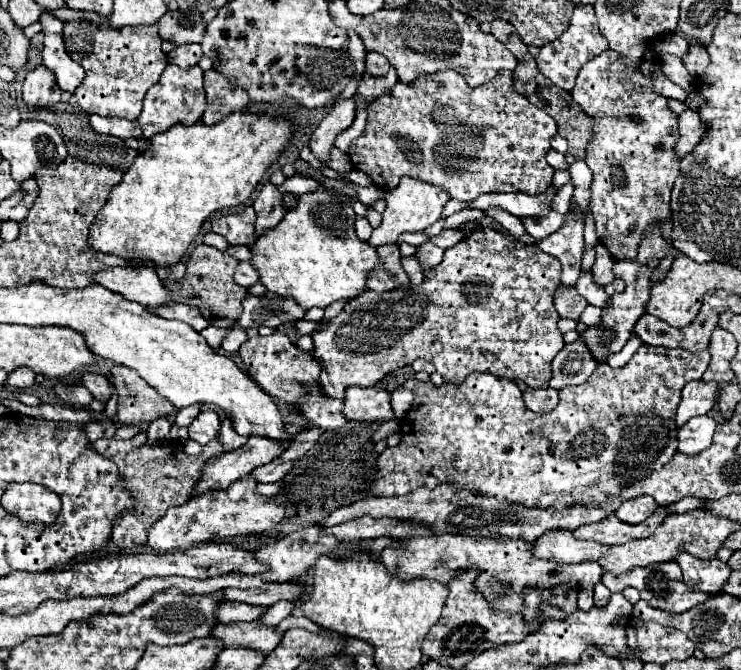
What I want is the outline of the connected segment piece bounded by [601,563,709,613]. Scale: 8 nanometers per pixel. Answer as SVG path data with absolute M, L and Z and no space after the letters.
M657 563L653 567L633 567L631 571L623 575L615 575L611 571L601 573L601 583L611 591L611 593L621 593L625 587L635 587L641 593L641 599L647 601L651 607L667 611L667 613L683 613L689 611L691 607L703 603L709 599L709 595L701 595L699 591L689 591L683 583L681 569L677 563Z

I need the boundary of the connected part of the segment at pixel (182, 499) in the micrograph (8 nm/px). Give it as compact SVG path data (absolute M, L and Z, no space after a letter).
M219 439L209 441L199 455L187 455L181 447L173 449L173 443L155 445L155 447L151 447L151 445L131 447L129 441L121 441L121 455L119 455L121 459L117 459L117 463L119 463L121 475L127 477L127 487L129 487L131 495L137 501L137 511L127 513L125 517L121 517L117 521L117 525L113 527L111 541L123 549L145 545L149 527L155 521L159 521L167 513L167 509L183 505L189 501L195 485L201 479L203 465L211 457L219 457L221 453L223 453L223 447L221 447Z

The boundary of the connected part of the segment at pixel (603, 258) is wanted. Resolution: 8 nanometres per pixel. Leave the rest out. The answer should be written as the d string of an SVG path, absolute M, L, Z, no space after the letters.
M597 245L595 247L595 251L597 251L597 259L595 259L595 263L593 263L593 277L597 279L597 283L601 283L601 285L607 285L609 281L613 281L615 279L615 273L613 273L613 257L609 255L609 251L607 251L607 247L605 245Z

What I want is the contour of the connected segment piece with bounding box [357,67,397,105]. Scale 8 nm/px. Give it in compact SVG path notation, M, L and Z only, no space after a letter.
M391 67L387 75L381 75L381 77L369 77L365 75L357 87L357 93L363 95L361 99L365 99L365 103L369 105L373 99L377 99L381 93L385 93L389 87L393 87L393 83L397 83L397 73L395 69Z

